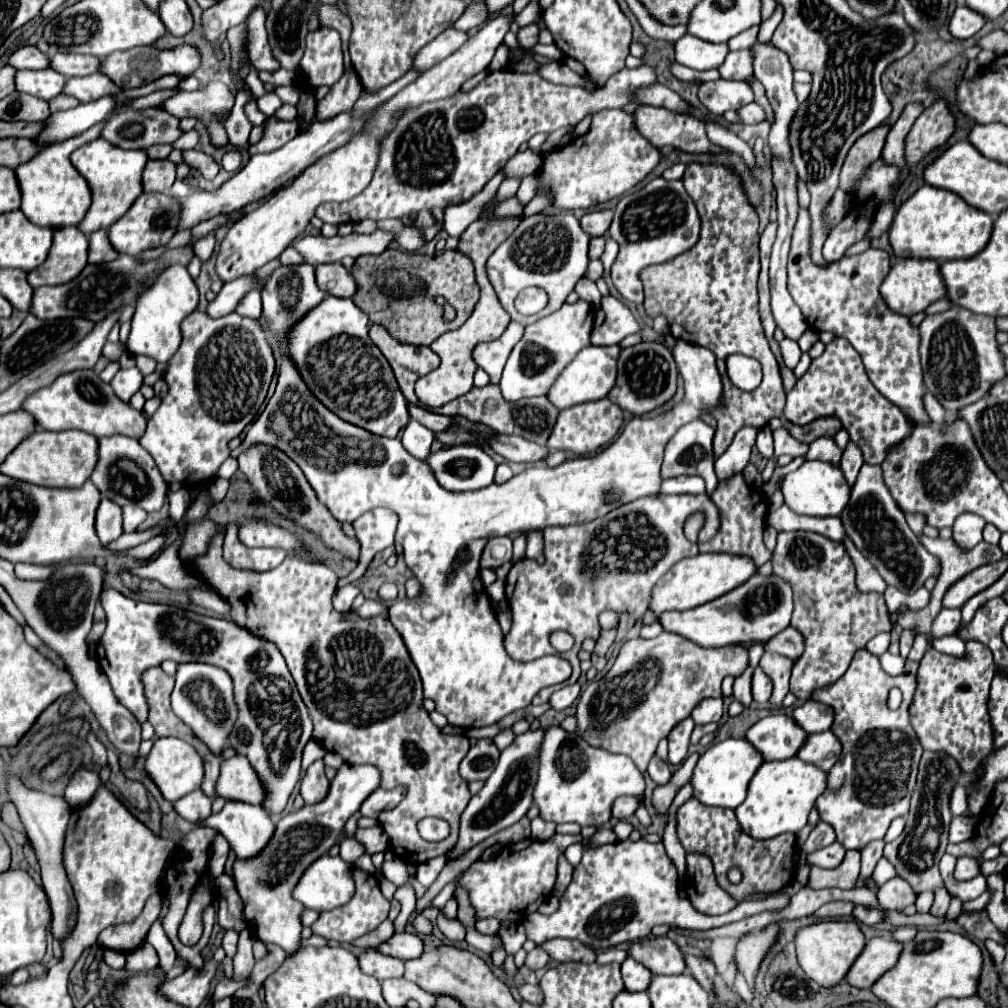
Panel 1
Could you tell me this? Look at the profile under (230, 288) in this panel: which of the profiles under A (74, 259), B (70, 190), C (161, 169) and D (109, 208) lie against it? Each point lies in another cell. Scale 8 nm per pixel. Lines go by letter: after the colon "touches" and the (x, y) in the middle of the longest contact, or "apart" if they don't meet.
A: apart
B: apart
C: apart
D: apart

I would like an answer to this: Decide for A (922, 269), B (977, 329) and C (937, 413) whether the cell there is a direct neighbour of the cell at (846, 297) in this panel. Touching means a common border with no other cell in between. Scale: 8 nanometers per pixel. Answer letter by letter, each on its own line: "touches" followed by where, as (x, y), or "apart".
A: touches (885, 301)
B: touches (919, 359)
C: touches (925, 407)

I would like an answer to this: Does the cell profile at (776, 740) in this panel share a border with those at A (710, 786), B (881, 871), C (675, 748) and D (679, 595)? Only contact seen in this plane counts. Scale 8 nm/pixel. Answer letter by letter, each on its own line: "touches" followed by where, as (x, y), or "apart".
A: touches (755, 748)
B: apart
C: apart
D: apart

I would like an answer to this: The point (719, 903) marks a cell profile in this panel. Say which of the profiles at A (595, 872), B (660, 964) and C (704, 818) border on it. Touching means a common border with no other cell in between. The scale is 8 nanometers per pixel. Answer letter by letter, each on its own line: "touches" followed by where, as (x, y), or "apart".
A: touches (707, 913)
B: apart
C: touches (714, 874)

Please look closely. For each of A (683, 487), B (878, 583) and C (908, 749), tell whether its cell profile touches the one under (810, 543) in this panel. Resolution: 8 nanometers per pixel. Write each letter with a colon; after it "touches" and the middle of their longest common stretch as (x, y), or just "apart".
A: apart
B: touches (855, 574)
C: touches (841, 675)

